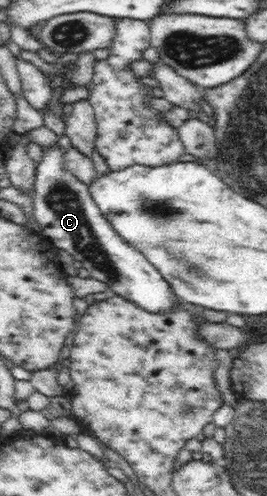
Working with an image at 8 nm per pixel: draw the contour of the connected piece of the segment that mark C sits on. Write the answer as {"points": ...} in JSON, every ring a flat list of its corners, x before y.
{"points":[[59,146,42,147,42,160,35,164,36,194,33,214,44,233,55,247,70,253,75,261,90,272,90,276,108,285,108,293,120,295,142,309,163,313,175,307,177,296,170,290,160,272,130,244,126,244,104,218,96,205,89,186,77,180,64,167,64,150]]}

